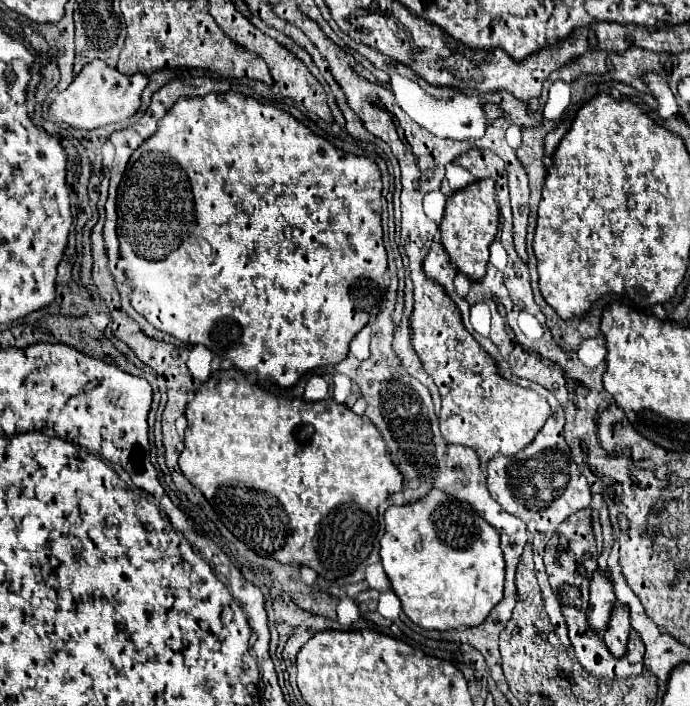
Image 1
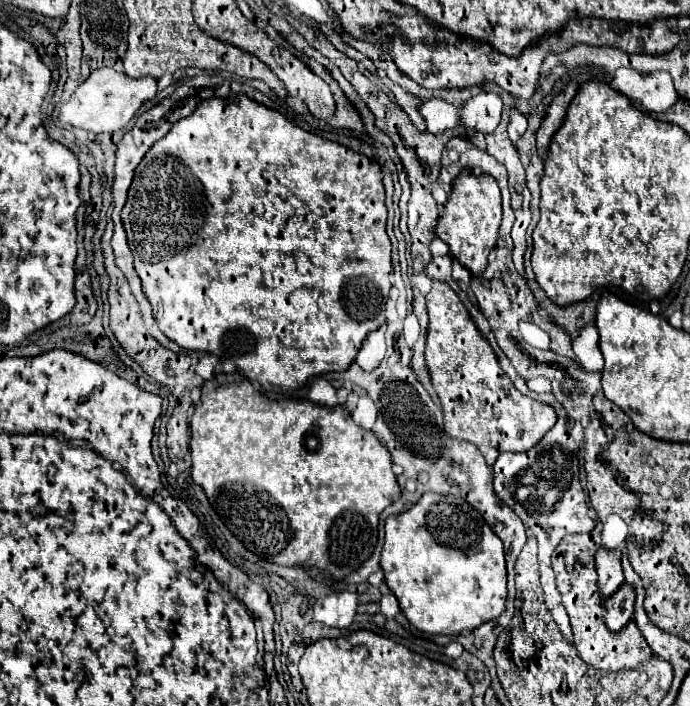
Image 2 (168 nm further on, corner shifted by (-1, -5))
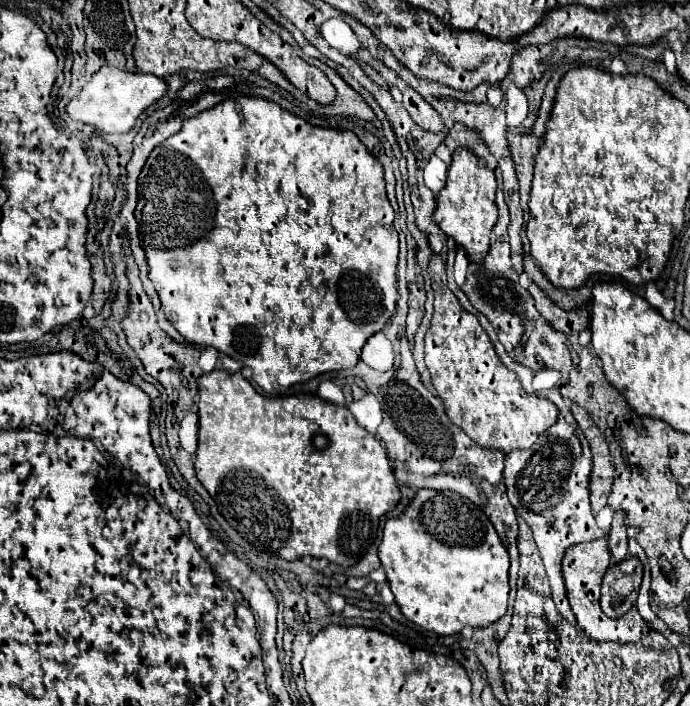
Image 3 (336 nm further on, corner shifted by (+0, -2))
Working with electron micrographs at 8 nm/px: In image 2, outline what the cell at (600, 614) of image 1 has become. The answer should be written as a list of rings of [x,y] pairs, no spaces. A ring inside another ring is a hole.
[[[606,547],[598,549],[596,571],[598,571],[598,587],[602,597],[610,597],[624,583],[620,559],[622,559],[620,549],[606,549]]]

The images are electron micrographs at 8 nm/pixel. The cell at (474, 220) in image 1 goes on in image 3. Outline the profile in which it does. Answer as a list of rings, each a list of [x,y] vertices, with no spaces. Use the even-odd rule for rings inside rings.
[[[459,148],[453,154],[453,164],[447,172],[447,184],[437,196],[437,208],[433,214],[433,222],[455,240],[457,246],[465,248],[467,258],[471,262],[481,262],[489,252],[489,236],[497,222],[497,206],[495,206],[495,174],[481,166],[477,156],[467,148]]]

